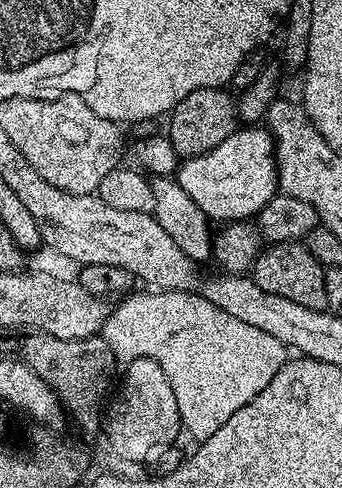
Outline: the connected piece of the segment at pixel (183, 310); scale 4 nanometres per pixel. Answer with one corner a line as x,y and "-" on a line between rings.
135,290
124,295
116,303
120,304
116,308
114,305
108,311
107,320
101,329
103,341
115,355
116,361
126,362
144,356
145,358
153,358
153,362
157,362
161,366
161,370
165,370
165,378
169,378
169,382
173,386
173,394
177,398
177,410
182,427
185,429
186,435
188,432
189,435
196,436
196,441
201,442
205,438
209,438
209,434
217,434
217,430
221,430
221,426
225,426
225,422
229,422
229,418
233,418
233,414
237,414
237,410
241,410
241,406
253,402
253,398
257,398
257,394
261,394
261,390
265,390
265,386
269,386
269,382
273,382
273,374
277,374
277,370
281,370
281,366
287,363
289,359
289,349
286,344
282,344
277,338
273,338
273,334
265,334
265,330
259,330
257,326
251,326
249,322
241,322
241,318
233,318
233,314
229,314
221,306
217,306
209,298
200,296
197,292
182,290
147,291
151,292

